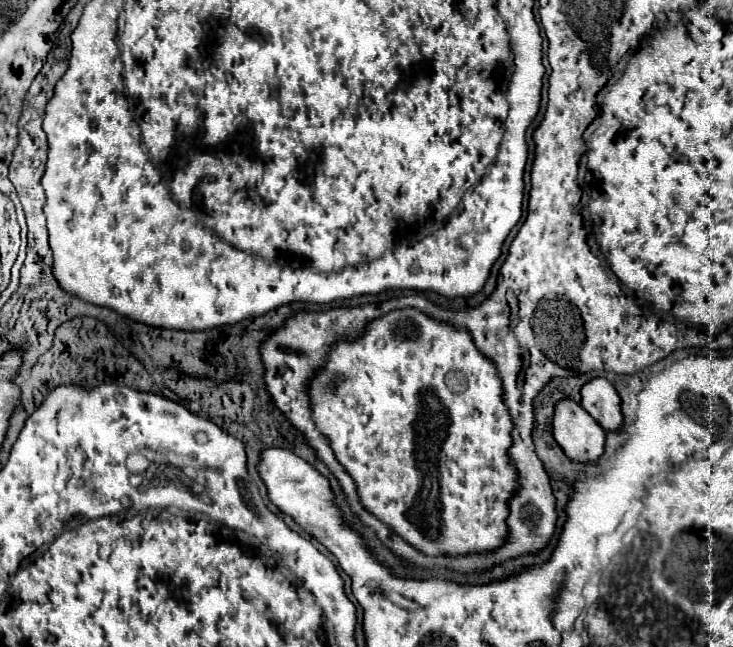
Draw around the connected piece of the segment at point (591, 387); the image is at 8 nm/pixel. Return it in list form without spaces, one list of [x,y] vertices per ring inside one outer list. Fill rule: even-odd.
[[[603,376],[591,378],[583,388],[581,388],[581,406],[597,418],[601,428],[613,432],[621,426],[623,416],[621,416],[621,398],[617,396],[613,384],[605,380]]]

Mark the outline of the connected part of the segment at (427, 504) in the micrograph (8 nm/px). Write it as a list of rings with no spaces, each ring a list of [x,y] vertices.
[[[397,310],[389,312],[387,316],[373,320],[369,324],[369,330],[363,338],[349,342],[349,344],[337,344],[331,350],[329,362],[323,368],[323,374],[319,374],[311,384],[311,400],[313,400],[313,412],[317,428],[329,436],[331,448],[337,456],[337,460],[345,466],[345,470],[351,474],[351,478],[357,484],[359,496],[363,506],[373,512],[379,520],[389,524],[399,536],[405,536],[409,544],[415,548],[427,552],[427,554],[467,554],[467,552],[485,552],[493,550],[503,544],[503,538],[507,534],[505,518],[509,514],[507,500],[515,492],[517,484],[517,472],[513,470],[507,448],[511,446],[511,428],[513,422],[509,418],[509,412],[501,398],[501,380],[497,376],[495,366],[481,356],[481,352],[475,348],[469,332],[465,328],[453,328],[451,324],[443,324],[437,320],[427,318],[419,310]]]

